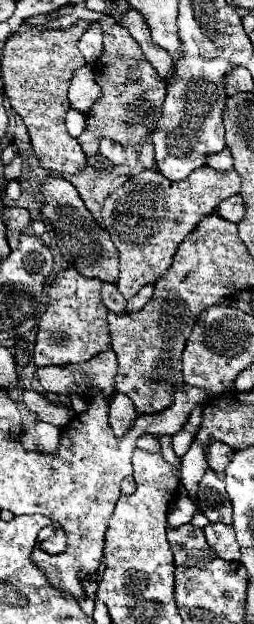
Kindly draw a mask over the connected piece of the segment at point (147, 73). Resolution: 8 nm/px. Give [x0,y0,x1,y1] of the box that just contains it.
[77,16,165,156]

